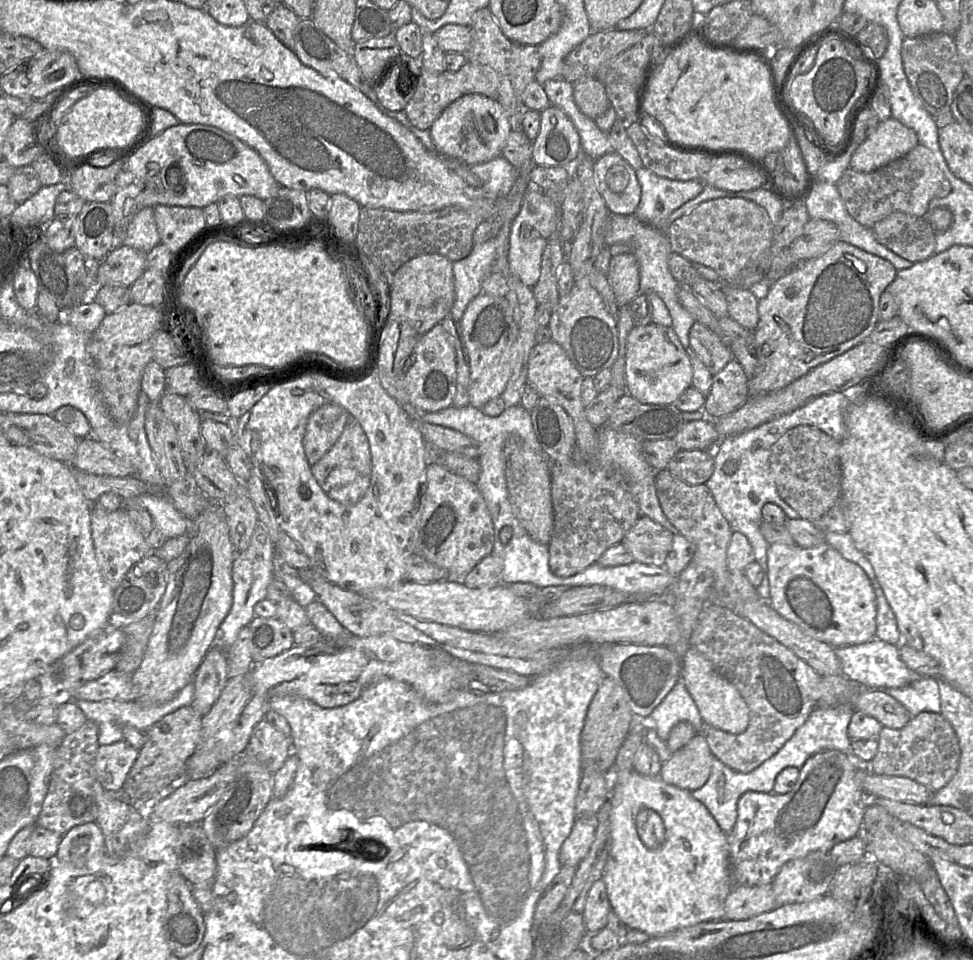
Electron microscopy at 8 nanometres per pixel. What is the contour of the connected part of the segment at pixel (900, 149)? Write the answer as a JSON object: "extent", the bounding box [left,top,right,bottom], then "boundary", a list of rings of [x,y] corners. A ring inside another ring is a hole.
{"extent":[850,116,919,172],"boundary":[[[892,116],[880,121],[874,132],[854,151],[850,168],[871,172],[905,156],[919,144],[914,130]]]}

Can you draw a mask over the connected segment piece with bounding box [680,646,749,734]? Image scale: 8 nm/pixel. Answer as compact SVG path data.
M690 646L683 659L681 682L693 698L704 725L709 725L731 734L740 734L748 726L749 709L737 688L723 677L713 663L696 648Z

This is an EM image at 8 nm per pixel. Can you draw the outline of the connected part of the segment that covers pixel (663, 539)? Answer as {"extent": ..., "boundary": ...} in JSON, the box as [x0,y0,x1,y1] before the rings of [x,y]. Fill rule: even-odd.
{"extent":[621,516,674,567],"boundary":[[[641,516],[625,535],[621,544],[632,555],[634,562],[654,567],[664,567],[672,548],[674,534],[646,516]]]}

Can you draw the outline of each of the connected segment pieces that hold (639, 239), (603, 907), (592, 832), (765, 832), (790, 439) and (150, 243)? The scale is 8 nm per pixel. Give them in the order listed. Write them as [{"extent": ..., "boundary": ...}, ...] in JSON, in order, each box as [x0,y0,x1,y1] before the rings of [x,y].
[{"extent":[605,213,696,350],"boundary":[[[612,213],[605,243],[609,247],[614,244],[631,246],[631,253],[639,264],[640,292],[645,295],[656,293],[662,299],[672,319],[671,328],[678,336],[683,348],[685,350],[689,348],[689,331],[696,320],[679,302],[678,291],[681,285],[673,277],[668,266],[668,258],[673,250],[667,233],[640,221],[634,214]]]},{"extent":[583,879,611,934],"boundary":[[[598,879],[588,892],[583,909],[583,921],[588,934],[607,927],[611,905],[603,879]]]},{"extent":[559,815,597,867],"boundary":[[[596,815],[577,819],[560,849],[559,860],[562,866],[577,867],[583,861],[596,837],[597,826]]]},{"extent":[727,750,868,889],"boundary":[[[823,750],[809,757],[800,768],[797,782],[792,790],[785,794],[774,794],[747,791],[739,798],[737,802],[737,819],[733,830],[727,834],[729,848],[729,862],[732,870],[733,889],[738,886],[761,886],[772,883],[774,877],[780,871],[782,866],[790,860],[802,858],[814,851],[830,851],[832,847],[842,841],[856,836],[861,828],[864,810],[868,802],[867,796],[859,785],[858,765],[853,760],[849,752],[839,750]]]},{"extent":[770,425,841,522],"boundary":[[[810,425],[785,432],[771,447],[770,467],[781,498],[800,518],[814,522],[828,512],[841,494],[840,442]]]},{"extent":[123,207,161,253],"boundary":[[[145,207],[130,222],[123,245],[149,253],[159,243],[161,241],[153,207]]]}]

